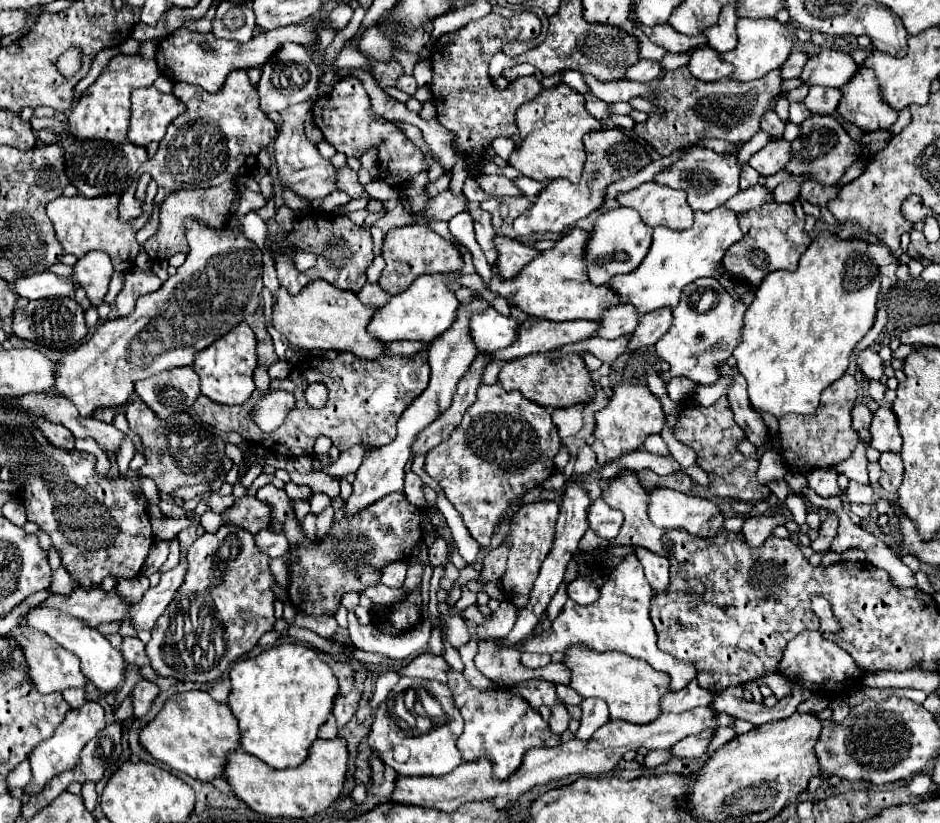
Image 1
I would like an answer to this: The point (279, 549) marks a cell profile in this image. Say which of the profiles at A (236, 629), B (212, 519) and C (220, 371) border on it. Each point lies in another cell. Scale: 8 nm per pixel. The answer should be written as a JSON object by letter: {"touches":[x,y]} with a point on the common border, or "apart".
{"A":{"touches":[259,548]},"B":"apart","C":"apart"}

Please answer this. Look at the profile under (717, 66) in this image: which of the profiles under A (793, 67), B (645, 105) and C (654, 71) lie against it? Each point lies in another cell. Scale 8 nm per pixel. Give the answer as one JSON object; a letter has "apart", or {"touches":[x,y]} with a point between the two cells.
{"A":"apart","B":"apart","C":"apart"}

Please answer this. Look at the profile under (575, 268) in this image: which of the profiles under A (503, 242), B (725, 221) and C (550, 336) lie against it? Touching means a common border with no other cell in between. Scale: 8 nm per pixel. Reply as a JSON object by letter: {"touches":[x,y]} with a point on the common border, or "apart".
{"A":{"touches":[520,269]},"B":{"touches":[614,292]},"C":{"touches":[563,320]}}

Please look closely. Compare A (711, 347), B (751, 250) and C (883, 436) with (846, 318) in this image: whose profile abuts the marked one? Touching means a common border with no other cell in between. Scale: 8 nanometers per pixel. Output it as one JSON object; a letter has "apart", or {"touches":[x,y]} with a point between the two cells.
{"A":{"touches":[740,331]},"B":{"touches":[786,269]},"C":"apart"}

